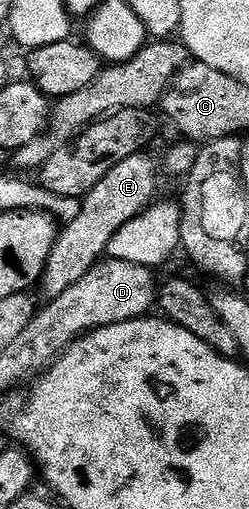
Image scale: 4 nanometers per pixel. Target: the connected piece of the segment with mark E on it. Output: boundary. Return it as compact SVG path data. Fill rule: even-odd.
M142 151L123 159L123 163L115 163L115 167L111 167L111 171L107 171L107 175L103 175L103 179L99 179L99 183L80 198L81 212L58 232L57 242L53 244L41 273L39 290L45 299L63 295L67 287L75 287L75 283L79 283L79 279L83 279L83 275L87 275L87 271L106 256L108 243L115 233L158 200L157 188L161 181L157 178L157 161L147 153Z

